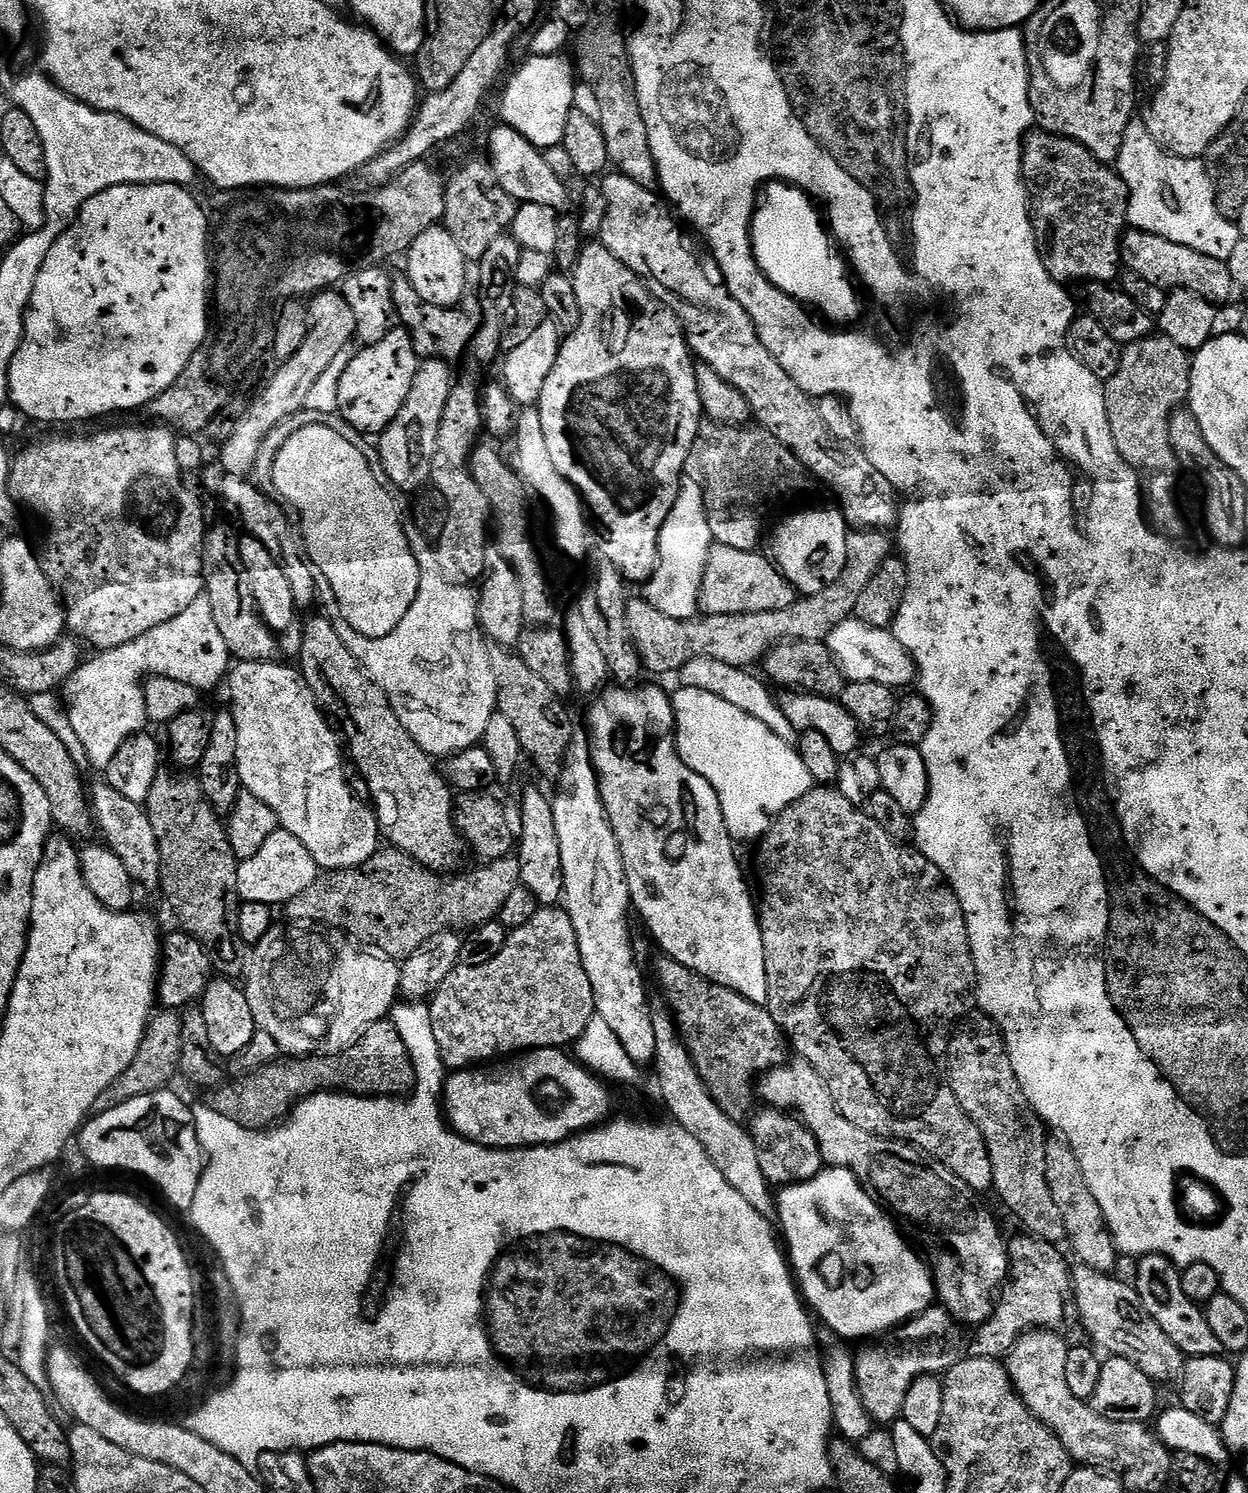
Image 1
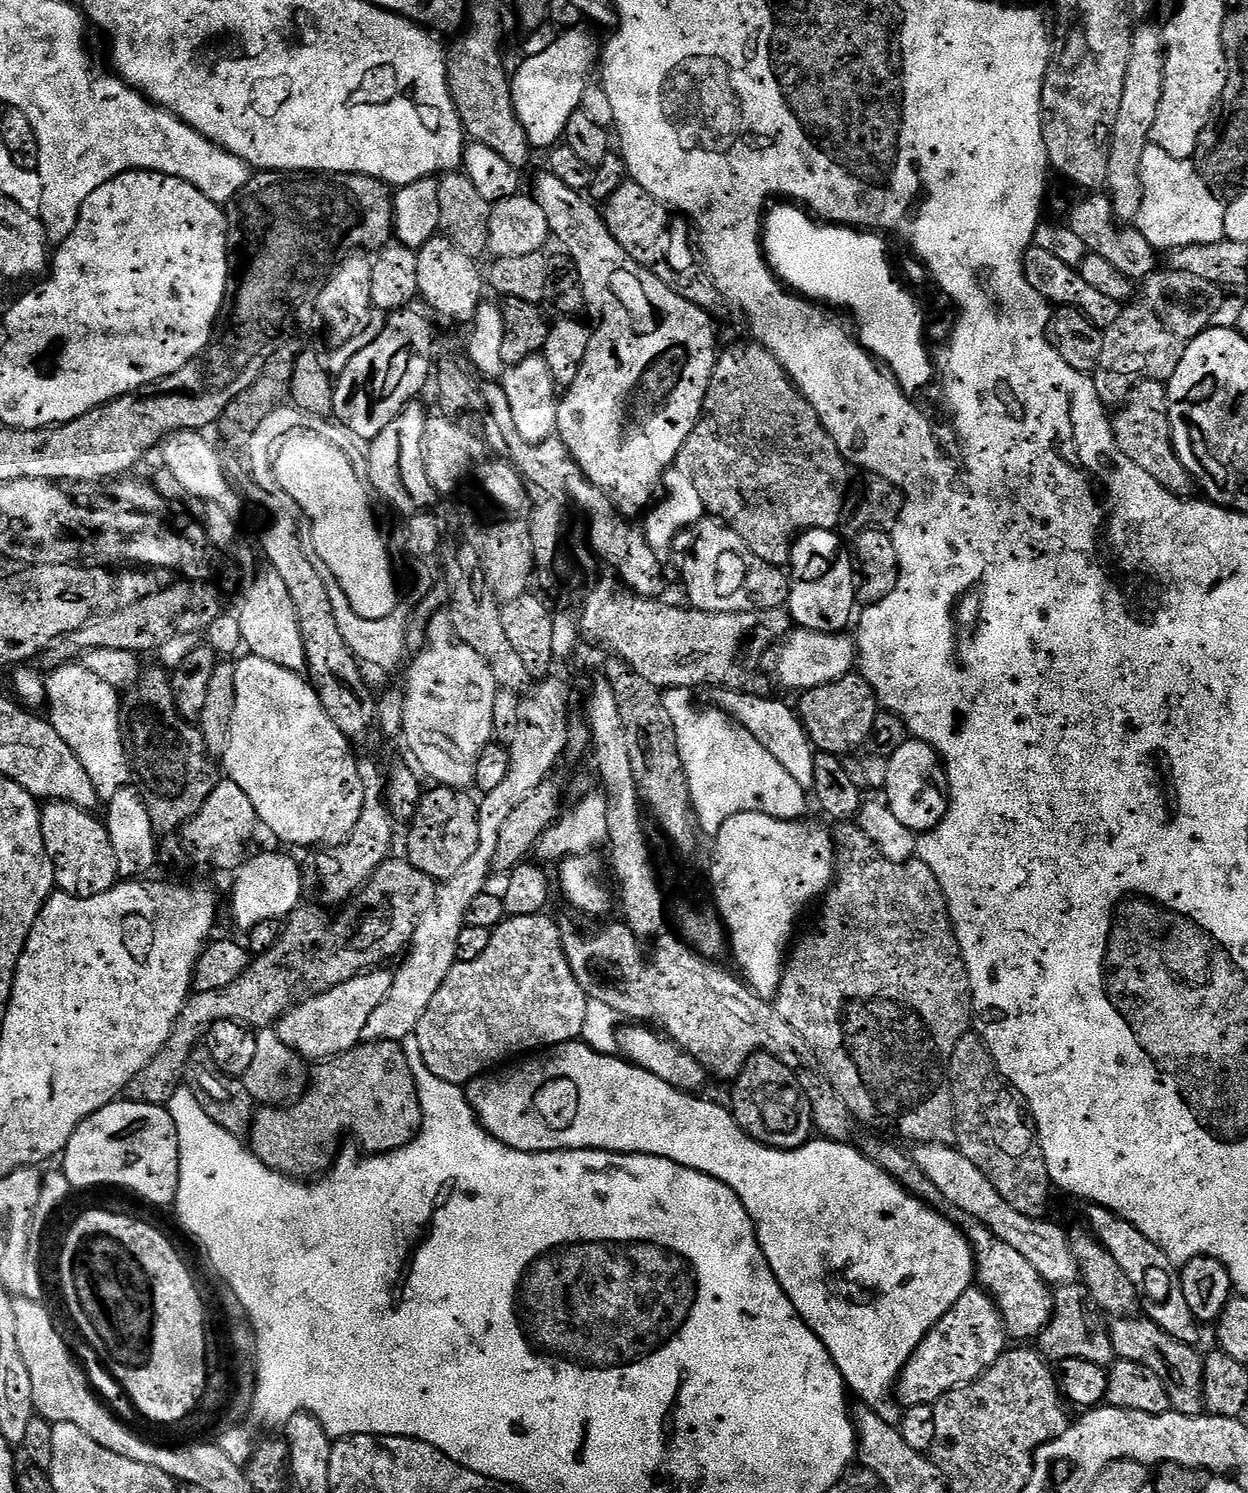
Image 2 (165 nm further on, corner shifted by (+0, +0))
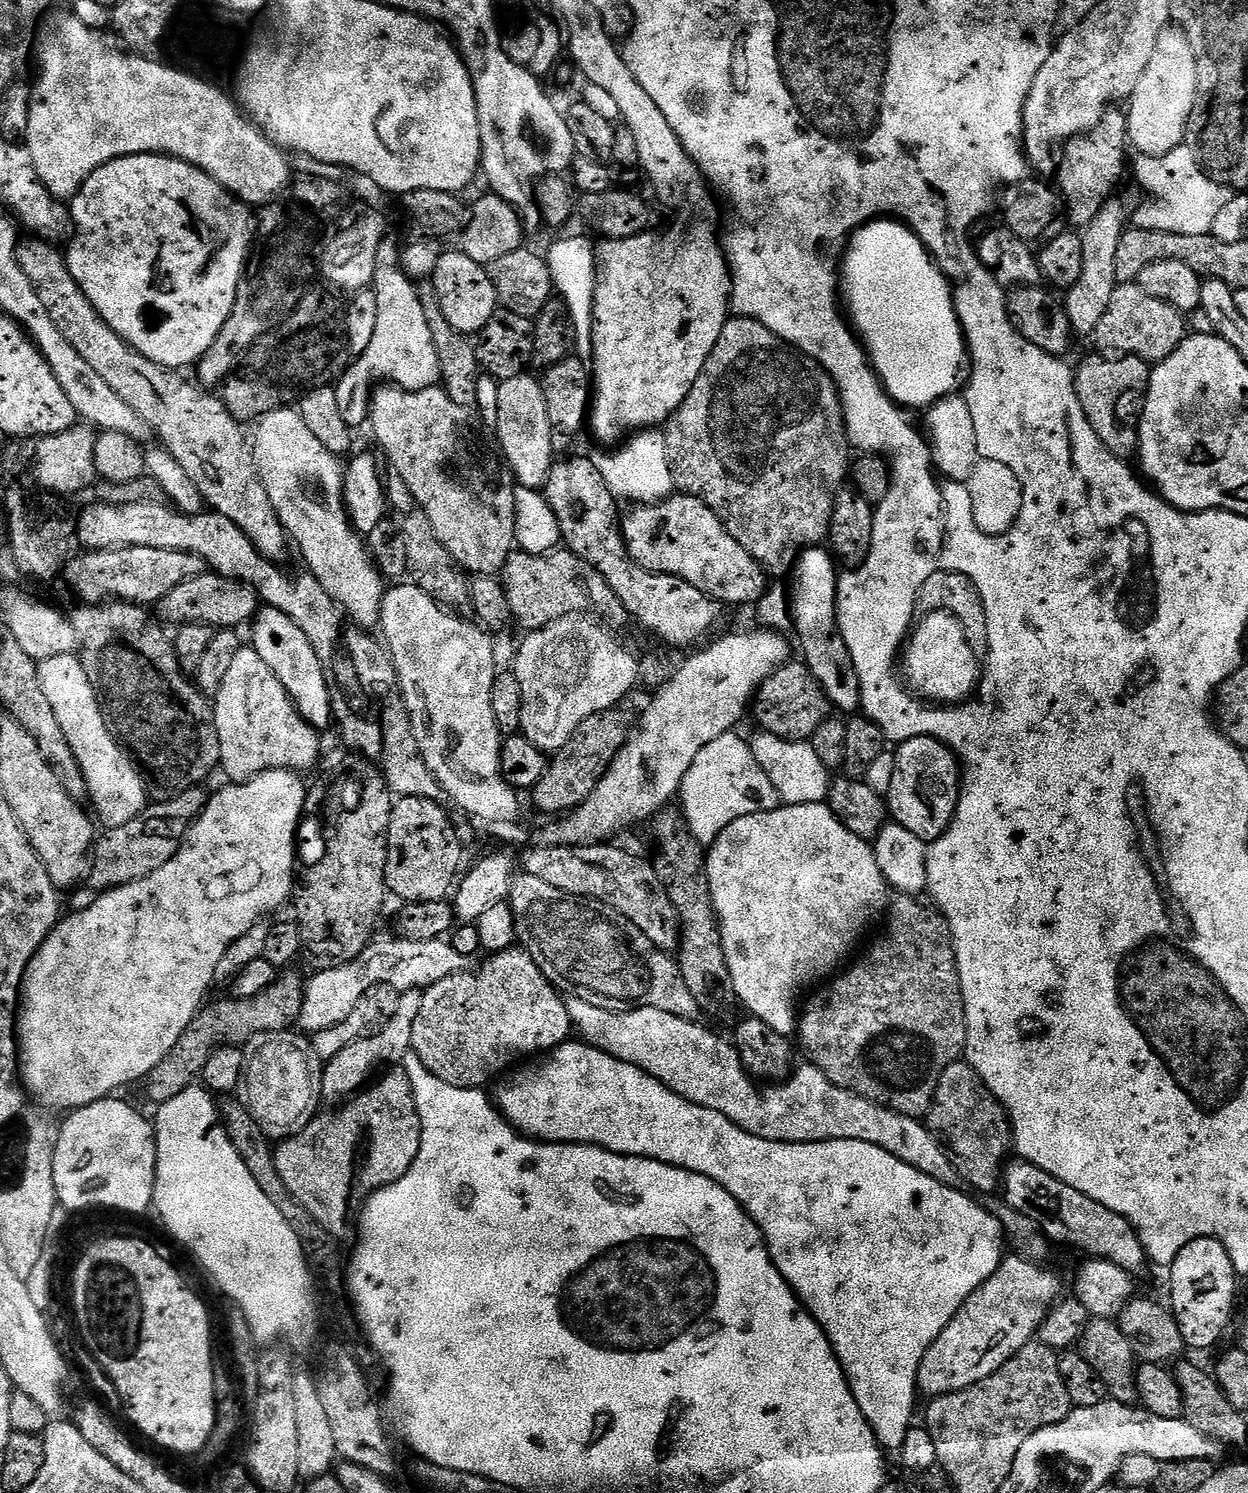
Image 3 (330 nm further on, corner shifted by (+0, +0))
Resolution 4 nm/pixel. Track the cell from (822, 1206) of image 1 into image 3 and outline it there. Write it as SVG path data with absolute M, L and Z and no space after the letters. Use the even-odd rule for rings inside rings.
M565 1042L553 1048L537 1064L528 1064L525 1068L517 1067L509 1071L495 1085L494 1103L500 1110L500 1115L525 1138L539 1140L545 1144L593 1144L596 1148L604 1148L608 1152L616 1152L619 1156L641 1156L647 1160L657 1160L682 1170L690 1170L694 1174L702 1174L702 1178L710 1178L722 1186L737 1202L744 1207L744 1213L756 1223L764 1235L764 1245L768 1248L774 1266L782 1274L782 1278L792 1288L792 1293L800 1299L801 1304L818 1322L818 1326L832 1343L834 1354L848 1380L850 1390L870 1426L874 1430L876 1441L881 1449L899 1453L906 1442L908 1429L913 1427L912 1411L916 1408L918 1389L918 1366L922 1366L922 1358L926 1350L946 1330L946 1326L958 1314L958 1310L994 1274L1006 1252L1006 1237L999 1220L991 1211L988 1212L976 1200L967 1196L967 1191L959 1192L959 1187L943 1184L918 1170L914 1166L906 1166L894 1154L886 1154L882 1146L870 1146L870 1142L857 1140L827 1140L813 1144L787 1144L786 1142L770 1142L766 1138L758 1138L742 1126L730 1122L726 1114L718 1114L718 1110L706 1110L706 1106L698 1106L658 1082L650 1074L638 1070L638 1066L630 1066L630 1062L622 1062L602 1050L583 1042Z

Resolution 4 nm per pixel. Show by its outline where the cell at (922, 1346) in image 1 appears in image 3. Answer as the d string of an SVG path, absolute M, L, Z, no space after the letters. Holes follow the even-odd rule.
M1008 1254L1001 1259L994 1274L966 1298L946 1330L926 1350L916 1379L917 1389L923 1395L925 1392L928 1398L935 1398L966 1390L982 1382L982 1378L990 1378L1018 1350L1033 1343L1044 1317L1062 1296L1059 1274L1040 1267L1044 1266L1019 1254Z

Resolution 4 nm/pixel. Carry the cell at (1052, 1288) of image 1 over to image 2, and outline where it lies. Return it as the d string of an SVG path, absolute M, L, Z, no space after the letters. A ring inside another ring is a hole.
M1082 1282L1061 1284L1055 1289L1052 1320L1040 1332L1038 1351L1049 1362L1059 1362L1066 1358L1082 1358L1086 1362L1111 1365L1114 1353L1108 1324L1094 1298L1090 1298L1090 1290L1086 1290Z

